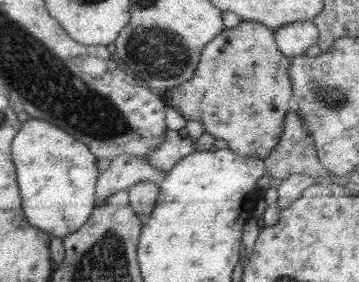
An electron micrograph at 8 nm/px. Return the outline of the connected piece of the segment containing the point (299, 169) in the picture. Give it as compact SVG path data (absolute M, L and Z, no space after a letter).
M295 108L284 116L282 127L283 136L270 155L263 160L266 174L272 176L276 182L288 179L293 174L329 180L329 172L318 161L314 139L304 129Z

